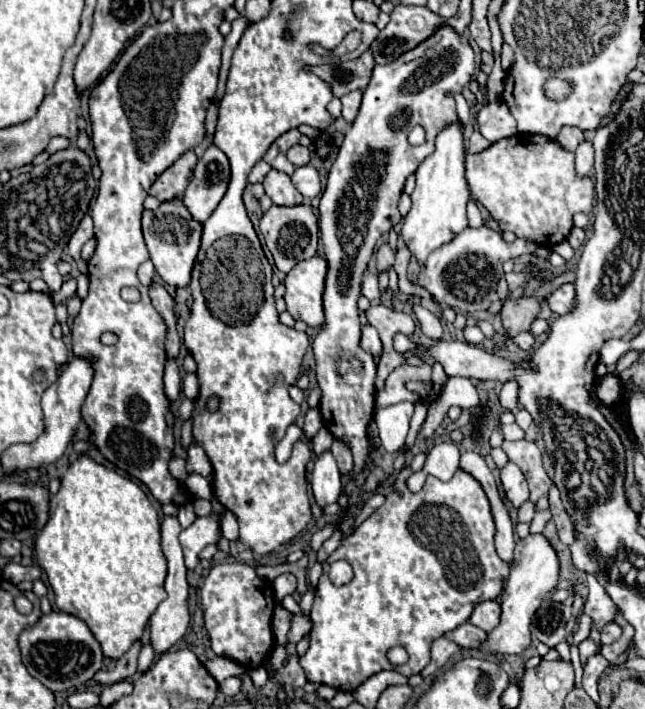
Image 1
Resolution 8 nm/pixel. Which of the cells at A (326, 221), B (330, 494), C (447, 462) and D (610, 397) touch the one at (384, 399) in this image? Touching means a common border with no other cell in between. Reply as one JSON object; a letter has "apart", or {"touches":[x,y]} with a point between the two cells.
{"A":{"touches":[374,401]},"B":"apart","C":"apart","D":"apart"}

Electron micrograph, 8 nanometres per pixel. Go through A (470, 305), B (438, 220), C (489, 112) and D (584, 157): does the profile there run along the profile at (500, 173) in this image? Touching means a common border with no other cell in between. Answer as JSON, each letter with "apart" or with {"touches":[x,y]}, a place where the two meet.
{"A":{"touches":[527,240]},"B":{"touches":[465,175]},"C":{"touches":[503,138]},"D":{"touches":[576,169]}}

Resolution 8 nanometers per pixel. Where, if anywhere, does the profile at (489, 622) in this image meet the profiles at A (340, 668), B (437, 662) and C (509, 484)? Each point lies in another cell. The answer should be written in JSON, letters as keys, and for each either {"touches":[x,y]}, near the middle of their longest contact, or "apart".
{"A":{"touches":[478,603]},"B":"apart","C":"apart"}

